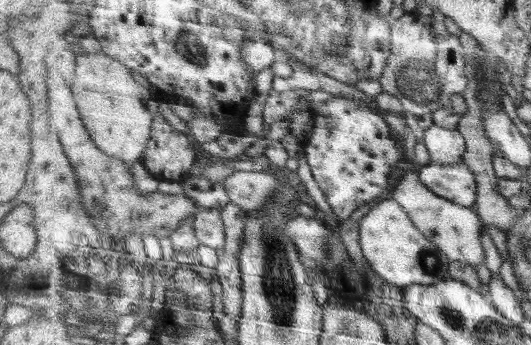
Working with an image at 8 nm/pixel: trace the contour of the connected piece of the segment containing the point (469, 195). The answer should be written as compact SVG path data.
M431 161L419 168L421 179L432 192L467 208L475 208L478 200L478 177L466 163L440 164Z

